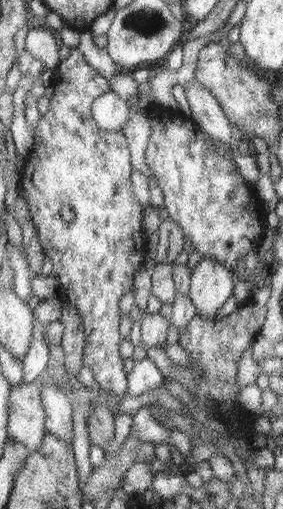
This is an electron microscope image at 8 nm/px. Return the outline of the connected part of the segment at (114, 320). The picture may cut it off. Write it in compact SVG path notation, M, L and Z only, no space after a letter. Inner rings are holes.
M72 48L69 56L55 71L54 91L50 109L41 116L35 130L34 148L25 159L20 174L20 185L24 198L29 203L31 219L37 227L40 241L46 254L53 258L54 273L59 278L60 296L75 305L87 329L87 343L83 352L83 363L89 372L89 380L107 393L122 395L128 391L129 375L125 373L123 359L119 353L121 343L121 297L134 289L134 274L147 262L150 245L143 231L143 204L133 190L129 142L122 132L106 131L93 116L95 101L112 91L110 81L88 63L80 49ZM63 204L69 204L74 212L71 221L61 219Z

